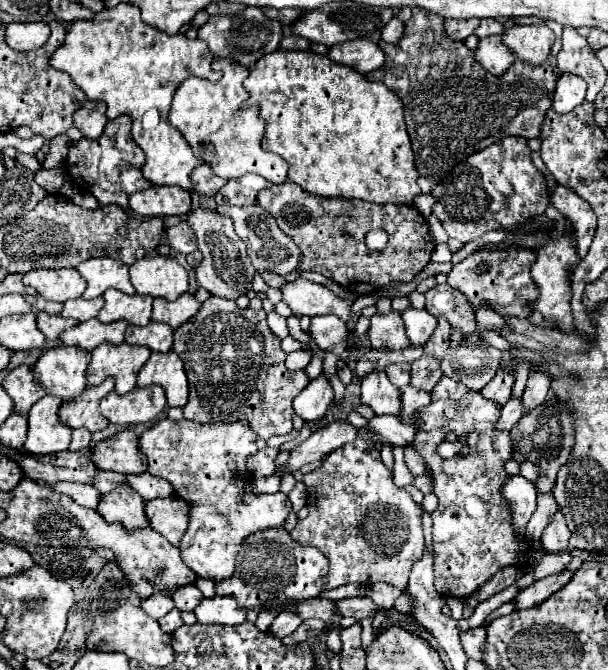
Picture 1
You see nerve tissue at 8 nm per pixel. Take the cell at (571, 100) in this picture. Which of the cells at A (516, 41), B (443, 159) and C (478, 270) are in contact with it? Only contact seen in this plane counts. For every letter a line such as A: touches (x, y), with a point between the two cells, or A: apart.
A: apart
B: touches (554, 89)
C: apart

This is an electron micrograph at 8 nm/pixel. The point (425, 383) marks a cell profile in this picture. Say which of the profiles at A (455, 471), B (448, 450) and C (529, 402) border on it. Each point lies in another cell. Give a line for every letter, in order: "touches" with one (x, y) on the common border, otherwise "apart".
A: touches (437, 383)
B: apart
C: apart

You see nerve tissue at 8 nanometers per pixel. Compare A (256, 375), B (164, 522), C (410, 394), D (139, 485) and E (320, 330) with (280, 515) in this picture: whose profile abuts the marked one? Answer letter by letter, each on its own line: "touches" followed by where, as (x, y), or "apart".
A: touches (235, 420)
B: touches (189, 515)
C: apart
D: touches (163, 479)
E: apart

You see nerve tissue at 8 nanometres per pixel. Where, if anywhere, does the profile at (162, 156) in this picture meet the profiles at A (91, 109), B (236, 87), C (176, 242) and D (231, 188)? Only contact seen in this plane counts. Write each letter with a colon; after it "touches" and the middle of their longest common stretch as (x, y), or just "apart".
A: touches (101, 102)
B: touches (169, 110)
C: apart
D: apart

